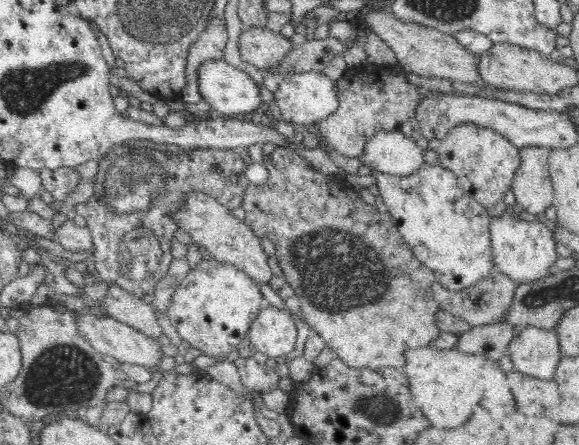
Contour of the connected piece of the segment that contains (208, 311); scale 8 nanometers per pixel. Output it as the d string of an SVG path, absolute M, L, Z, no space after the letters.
M211 257L199 261L181 280L171 296L167 316L188 346L195 346L213 357L229 356L231 351L239 348L245 334L266 305L256 281L246 272Z

